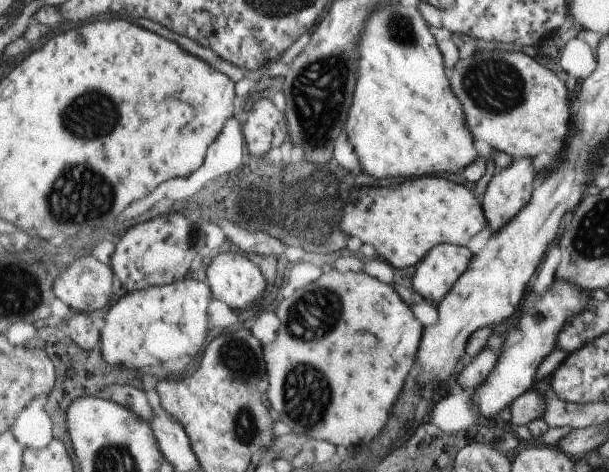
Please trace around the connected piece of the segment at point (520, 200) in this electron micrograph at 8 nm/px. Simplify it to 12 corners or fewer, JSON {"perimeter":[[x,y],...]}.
{"perimeter":[[529,158],[496,171],[485,193],[489,229],[501,231],[538,184]]}

